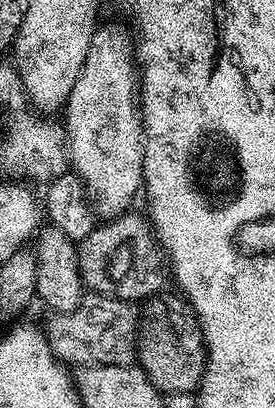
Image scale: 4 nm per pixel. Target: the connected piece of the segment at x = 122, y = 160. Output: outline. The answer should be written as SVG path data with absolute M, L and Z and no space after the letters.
M100 23L92 36L92 44L65 105L67 120L67 154L70 171L87 189L87 199L99 218L122 216L132 207L135 195L143 188L143 114L141 111L141 76L137 71L137 44L130 27Z

